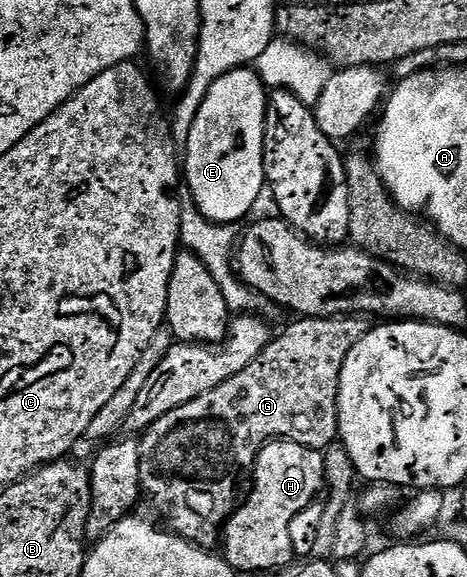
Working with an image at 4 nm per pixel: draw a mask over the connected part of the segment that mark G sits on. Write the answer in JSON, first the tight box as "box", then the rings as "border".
{"box":[139,316,369,538],"border":[[[341,316],[333,320],[312,320],[310,318],[299,318],[294,321],[283,333],[276,335],[271,343],[265,346],[265,350],[241,374],[233,374],[229,382],[221,382],[208,393],[201,394],[199,398],[178,406],[175,410],[170,410],[161,418],[157,418],[147,430],[142,433],[139,443],[140,470],[139,486],[144,497],[151,499],[155,503],[155,508],[168,520],[170,531],[174,535],[184,538],[196,538],[195,536],[215,536],[220,535],[221,529],[215,525],[215,468],[243,468],[250,473],[255,466],[255,460],[259,457],[259,450],[265,444],[270,444],[277,440],[292,440],[295,444],[300,444],[306,448],[316,450],[326,450],[336,443],[338,431],[338,417],[335,414],[335,399],[339,396],[339,375],[341,366],[345,362],[347,352],[357,346],[357,342],[369,331],[369,324],[366,319],[357,316]]]}

